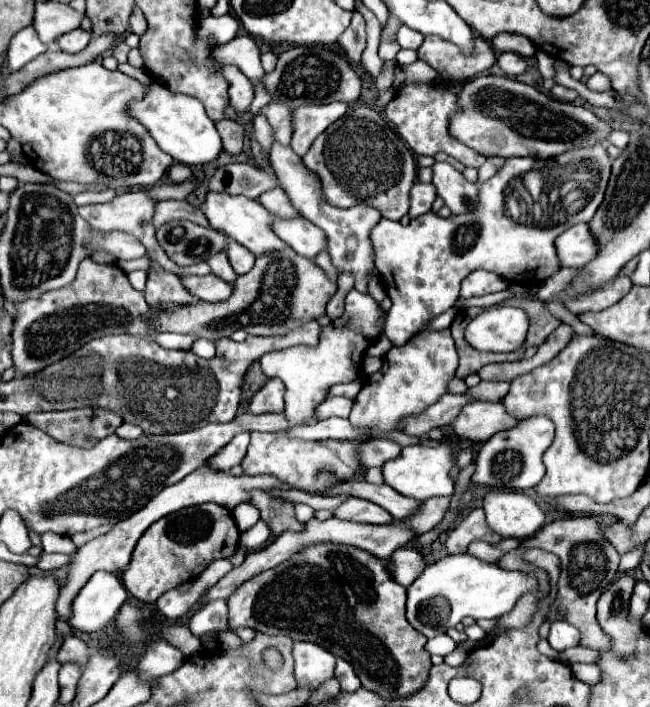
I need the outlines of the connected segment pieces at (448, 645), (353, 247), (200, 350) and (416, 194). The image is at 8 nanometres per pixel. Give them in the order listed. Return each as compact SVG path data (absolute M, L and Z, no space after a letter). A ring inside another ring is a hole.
M440 634L432 640L428 640L428 644L426 644L426 650L430 654L440 654L440 656L448 656L454 648L456 648L456 642L448 634Z
M274 142L270 148L270 162L276 170L280 186L286 190L286 194L290 196L290 200L298 208L298 212L328 234L328 252L332 256L334 266L340 272L352 272L356 276L356 290L366 292L366 274L374 268L370 230L378 224L382 214L376 208L366 206L366 204L356 204L346 210L330 206L322 196L322 186L320 186L318 174L312 174L312 170L308 170L302 164L302 158L296 156L290 150L290 146L280 146L280 142Z
M200 338L194 346L192 346L192 352L196 356L202 356L202 358L212 358L214 356L214 342L212 340L206 340L206 338Z
M414 182L410 190L410 218L418 218L420 214L426 214L432 208L432 202L436 200L436 190L430 184Z

